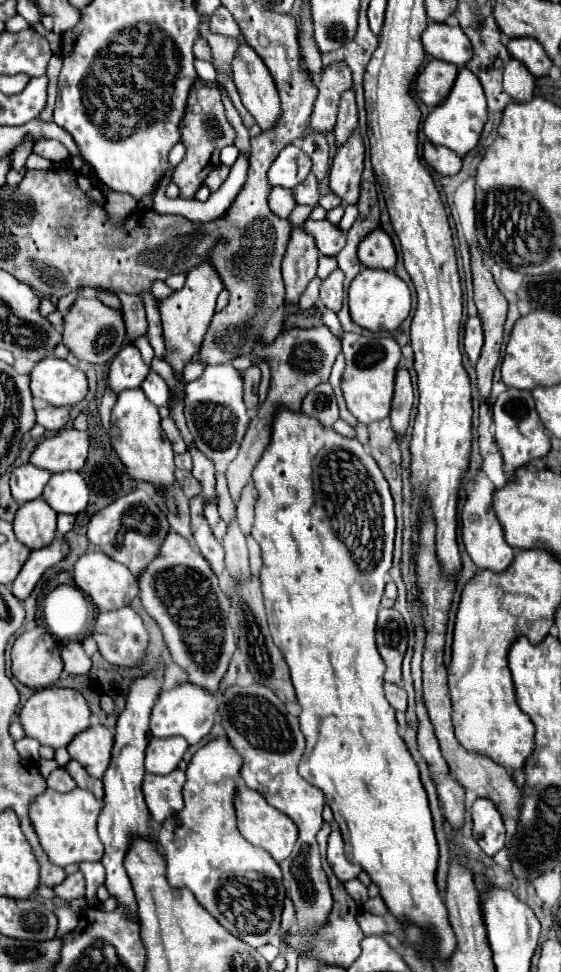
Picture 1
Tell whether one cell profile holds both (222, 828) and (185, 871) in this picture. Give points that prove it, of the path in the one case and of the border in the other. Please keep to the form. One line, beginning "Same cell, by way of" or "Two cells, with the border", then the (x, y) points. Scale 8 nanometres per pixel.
Same cell, by way of (201, 848)

